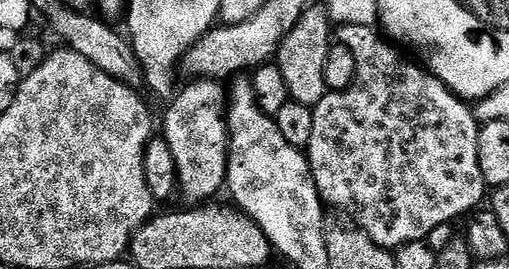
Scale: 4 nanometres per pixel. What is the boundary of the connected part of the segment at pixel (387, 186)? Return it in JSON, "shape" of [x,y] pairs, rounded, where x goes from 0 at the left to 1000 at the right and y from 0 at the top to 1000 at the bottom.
{"shape":[[[668,93],[662,108],[664,164],[686,175],[694,190],[694,219],[701,230],[701,279],[694,327],[680,346],[650,346],[635,364],[631,383],[615,394],[615,506],[607,517],[607,546],[599,561],[603,595],[611,606],[611,647],[619,669],[619,691],[627,699],[627,725],[635,736],[637,766],[660,777],[682,807],[692,807],[695,848],[713,855],[733,903],[741,903],[750,926],[780,933],[792,911],[813,896],[837,896],[839,877],[868,836],[884,836],[900,825],[900,807],[916,810],[927,784],[939,781],[941,762],[961,717],[961,691],[945,651],[945,591],[941,587],[941,487],[945,454],[933,439],[927,394],[896,346],[886,342],[866,294],[859,294],[829,238],[813,223],[798,227],[786,186],[739,97],[694,100],[692,93]]]}

